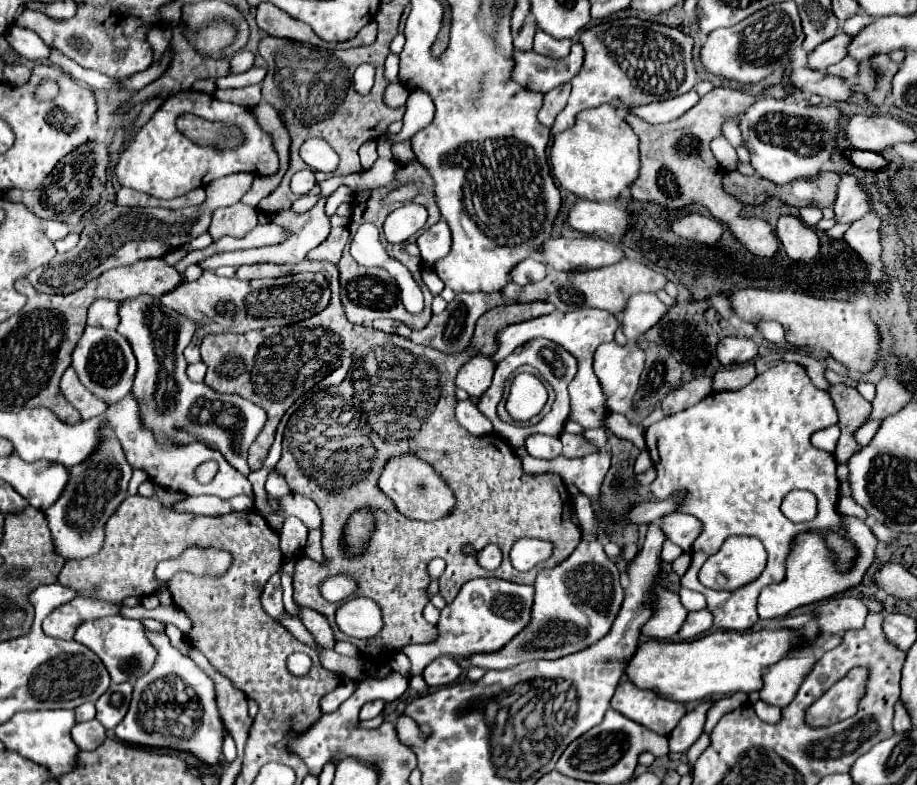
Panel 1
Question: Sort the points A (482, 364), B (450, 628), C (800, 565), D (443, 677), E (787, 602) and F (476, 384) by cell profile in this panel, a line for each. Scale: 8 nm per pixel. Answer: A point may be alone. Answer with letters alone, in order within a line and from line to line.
A F
B
C E
D

